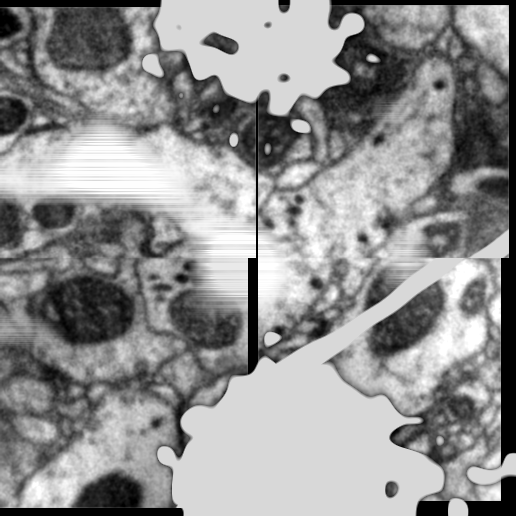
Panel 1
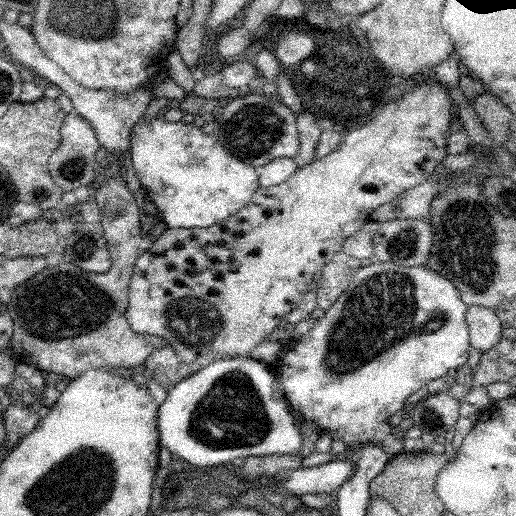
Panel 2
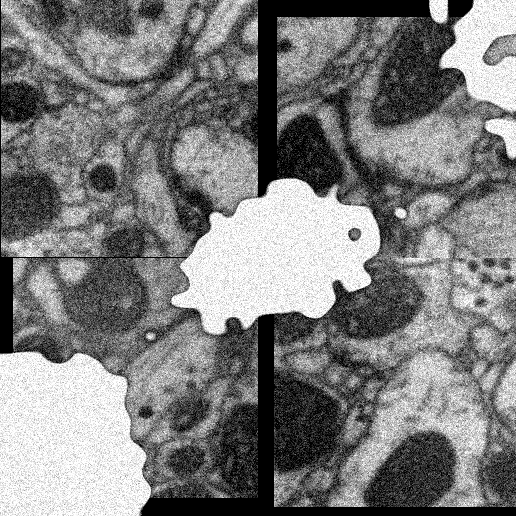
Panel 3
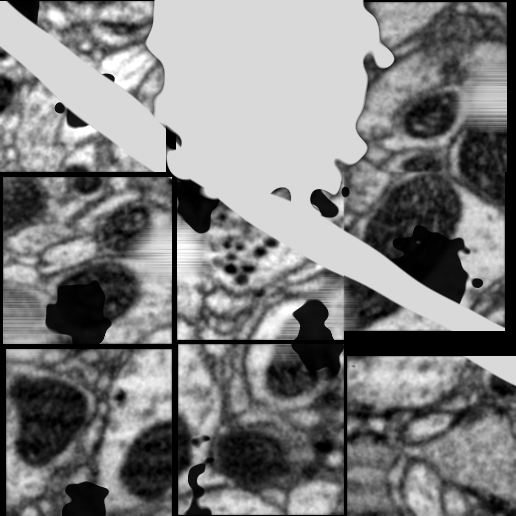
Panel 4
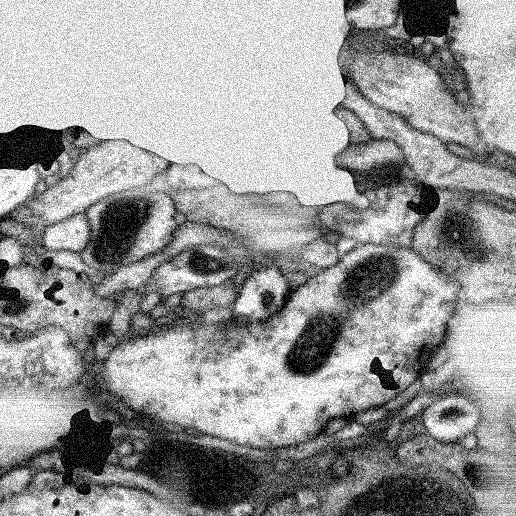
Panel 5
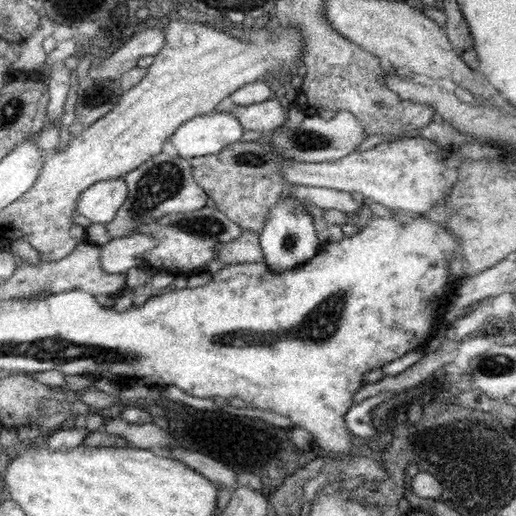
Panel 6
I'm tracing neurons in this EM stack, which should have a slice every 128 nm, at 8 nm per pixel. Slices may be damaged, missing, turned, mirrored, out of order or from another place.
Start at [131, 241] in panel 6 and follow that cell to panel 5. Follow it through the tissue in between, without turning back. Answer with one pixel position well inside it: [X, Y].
[133, 277]

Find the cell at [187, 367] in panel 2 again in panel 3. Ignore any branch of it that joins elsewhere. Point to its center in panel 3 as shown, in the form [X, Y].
[491, 346]

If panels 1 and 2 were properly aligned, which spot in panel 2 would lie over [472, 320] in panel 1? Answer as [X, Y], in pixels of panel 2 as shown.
[443, 328]

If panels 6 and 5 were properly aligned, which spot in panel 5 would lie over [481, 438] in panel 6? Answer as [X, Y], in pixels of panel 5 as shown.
[448, 486]

